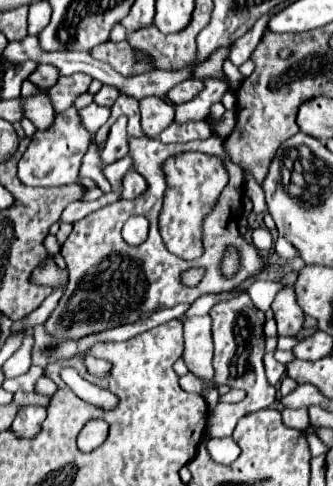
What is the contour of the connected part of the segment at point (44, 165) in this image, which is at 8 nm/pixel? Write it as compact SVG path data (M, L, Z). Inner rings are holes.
M77 108L55 114L55 126L51 130L37 130L31 138L29 148L19 160L19 178L27 186L63 186L77 182L81 158L93 142L91 132L83 126Z

